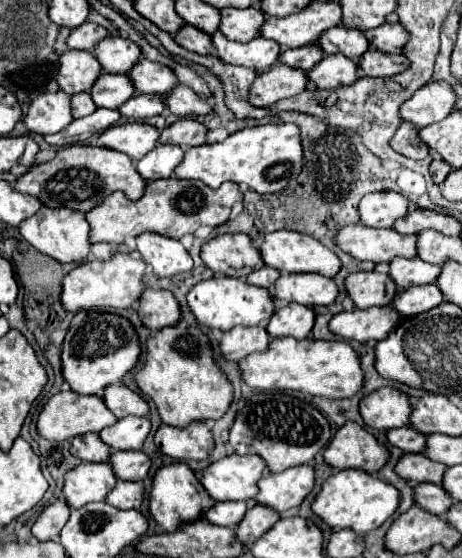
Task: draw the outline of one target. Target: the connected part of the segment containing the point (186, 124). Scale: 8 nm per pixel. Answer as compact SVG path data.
M178 119L176 123L162 131L160 143L172 143L186 149L206 143L206 133L208 133L206 125L200 123L198 119Z

